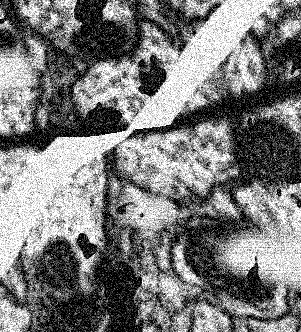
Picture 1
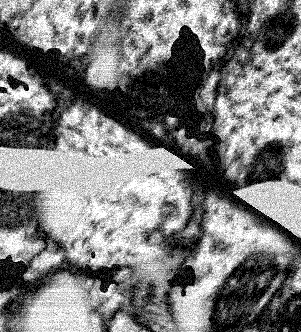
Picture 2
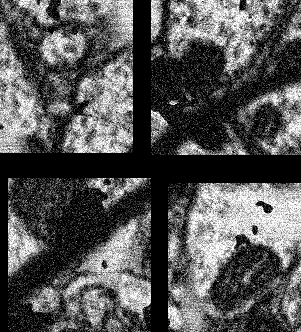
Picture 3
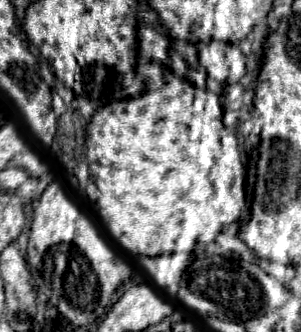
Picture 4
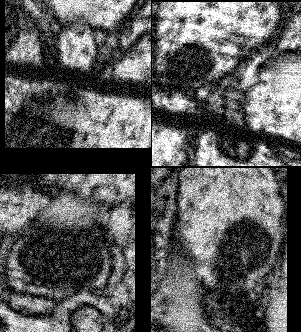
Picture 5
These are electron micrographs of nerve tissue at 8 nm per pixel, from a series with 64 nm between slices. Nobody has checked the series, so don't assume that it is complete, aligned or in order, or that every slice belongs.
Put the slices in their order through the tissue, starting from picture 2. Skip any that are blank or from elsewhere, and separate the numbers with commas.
2, 4, 3, 5, 1

